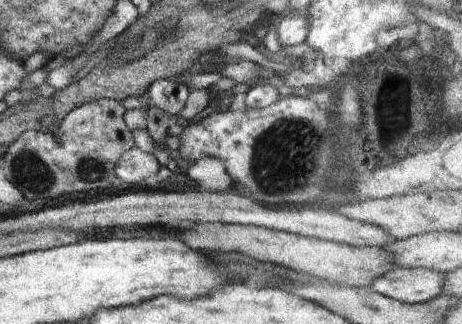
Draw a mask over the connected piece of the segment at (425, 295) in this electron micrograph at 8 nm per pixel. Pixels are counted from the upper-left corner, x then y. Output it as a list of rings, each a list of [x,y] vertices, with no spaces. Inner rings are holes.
[[[397,267],[394,272],[376,278],[371,288],[405,303],[422,303],[443,294],[442,280],[444,273],[436,270]]]

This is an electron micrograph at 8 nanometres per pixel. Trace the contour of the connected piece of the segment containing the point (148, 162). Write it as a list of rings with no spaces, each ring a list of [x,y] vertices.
[[[136,146],[122,154],[122,158],[114,166],[115,174],[123,180],[124,187],[127,185],[141,185],[141,182],[154,176],[160,170],[158,160],[153,154],[142,152],[141,148]]]

